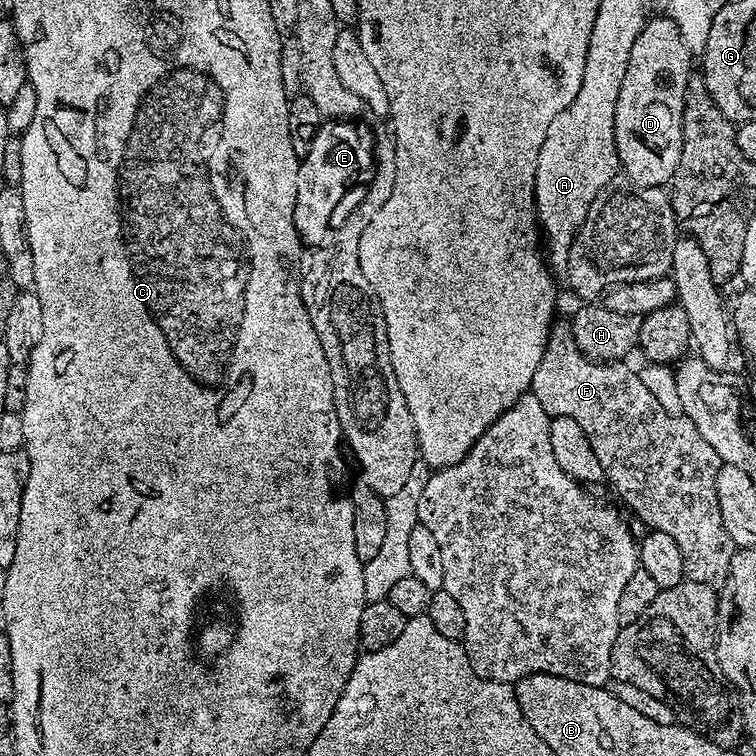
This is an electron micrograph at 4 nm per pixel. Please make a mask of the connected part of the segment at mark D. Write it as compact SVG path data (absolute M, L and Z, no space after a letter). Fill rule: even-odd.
M664 14L653 15L645 23L630 50L626 78L622 78L622 90L618 92L618 106L614 110L614 138L623 175L628 175L637 188L671 185L672 176L678 170L692 60L694 53L682 40L682 34L678 34L678 26Z

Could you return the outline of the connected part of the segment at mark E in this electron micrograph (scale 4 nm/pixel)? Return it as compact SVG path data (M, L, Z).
M328 118L321 123L318 134L314 134L314 142L310 142L310 150L300 157L298 166L298 190L294 198L294 226L300 235L301 245L315 250L329 239L330 229L333 227L332 215L336 212L336 207L344 200L344 195L351 190L355 184L363 185L371 180L374 171L374 144L367 140L358 129L355 123L344 118Z

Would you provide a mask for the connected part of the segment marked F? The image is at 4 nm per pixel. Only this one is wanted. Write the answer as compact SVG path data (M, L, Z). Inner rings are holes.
M557 319L553 323L552 332L548 336L548 341L544 347L542 362L538 362L538 370L534 370L534 378L532 379L530 391L534 394L534 398L538 398L538 402L542 402L542 410L546 410L548 416L570 418L573 424L582 426L582 430L586 430L586 438L594 450L594 458L598 460L604 471L603 479L605 481L609 480L612 483L613 490L620 495L621 501L619 500L619 503L625 509L628 507L645 524L643 526L645 529L667 534L677 544L678 551L682 553L682 566L684 567L684 575L687 579L716 586L726 578L726 574L730 570L730 558L736 553L738 545L730 538L730 534L722 522L722 510L718 510L718 470L721 465L720 458L714 452L713 447L698 434L697 427L687 417L683 414L675 416L666 410L662 410L662 405L656 401L654 394L650 394L650 390L646 390L646 386L642 386L642 378L635 367L632 369L628 365L628 362L601 362L586 358L578 350L578 346L574 342L571 323L567 319Z

